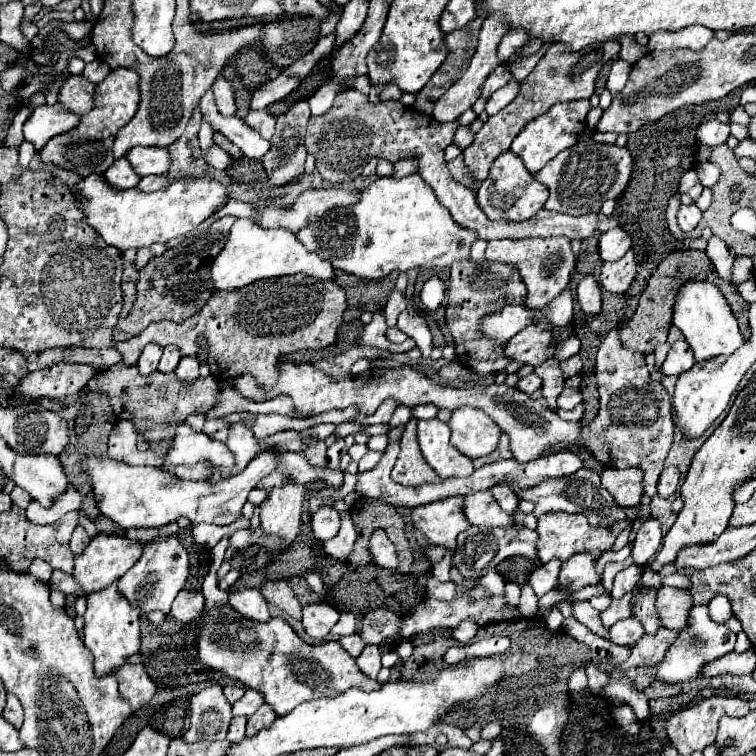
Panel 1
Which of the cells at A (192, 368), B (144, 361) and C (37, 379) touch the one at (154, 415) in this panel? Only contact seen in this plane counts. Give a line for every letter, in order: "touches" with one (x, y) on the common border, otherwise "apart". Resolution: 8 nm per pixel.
A: touches (184, 382)
B: touches (142, 373)
C: touches (89, 380)

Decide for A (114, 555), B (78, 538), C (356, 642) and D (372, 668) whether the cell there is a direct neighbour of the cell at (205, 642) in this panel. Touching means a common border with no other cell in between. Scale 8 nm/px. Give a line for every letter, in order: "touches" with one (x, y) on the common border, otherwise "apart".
A: apart
B: apart
C: touches (345, 650)
D: touches (362, 672)

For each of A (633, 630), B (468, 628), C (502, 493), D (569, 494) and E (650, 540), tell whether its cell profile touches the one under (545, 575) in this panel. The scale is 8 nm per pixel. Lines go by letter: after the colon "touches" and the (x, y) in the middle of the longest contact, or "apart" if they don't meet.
A: apart
B: apart
C: apart
D: apart
E: apart

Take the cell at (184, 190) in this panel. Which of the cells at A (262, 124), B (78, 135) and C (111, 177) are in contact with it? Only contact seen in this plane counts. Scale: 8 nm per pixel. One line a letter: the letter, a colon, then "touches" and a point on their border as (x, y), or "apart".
A: apart
B: touches (91, 174)
C: touches (112, 187)

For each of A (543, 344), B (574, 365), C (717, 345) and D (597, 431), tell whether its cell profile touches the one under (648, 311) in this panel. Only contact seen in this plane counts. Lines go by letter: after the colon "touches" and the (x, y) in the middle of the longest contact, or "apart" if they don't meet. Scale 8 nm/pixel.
A: apart
B: apart
C: touches (674, 298)
D: touches (626, 347)

